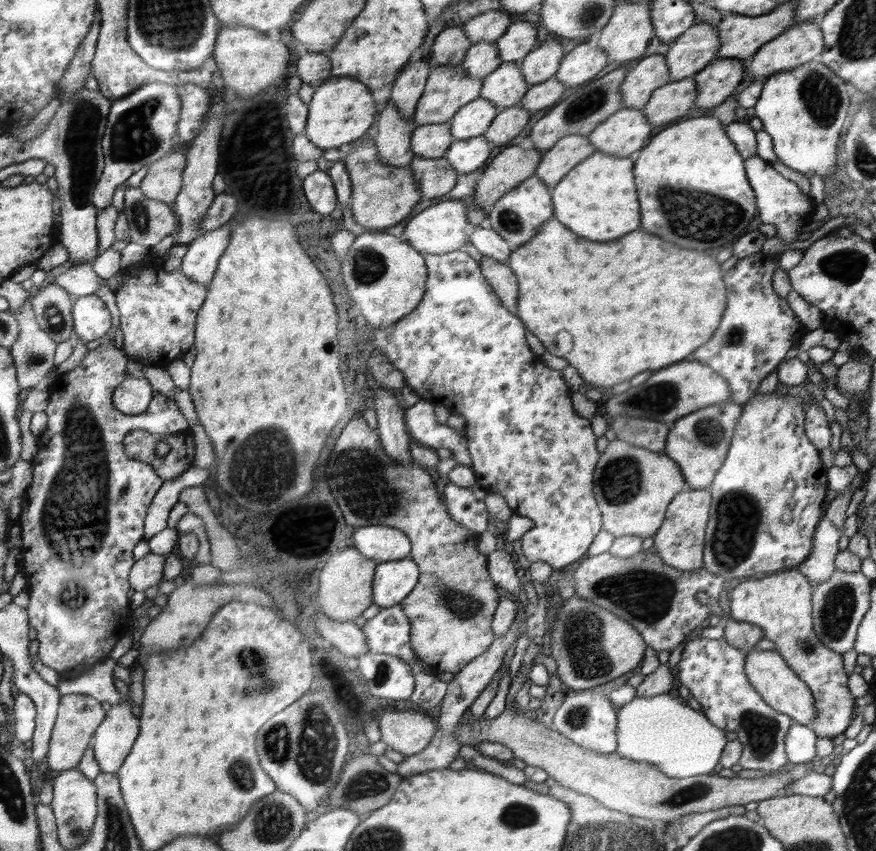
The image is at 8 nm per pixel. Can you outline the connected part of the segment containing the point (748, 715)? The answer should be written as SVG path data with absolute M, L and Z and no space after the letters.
M691 638L682 650L675 676L702 706L702 714L724 731L735 732L743 744L738 765L746 770L777 771L788 764L786 733L793 718L774 710L750 684L745 673L747 651L727 644L726 639Z

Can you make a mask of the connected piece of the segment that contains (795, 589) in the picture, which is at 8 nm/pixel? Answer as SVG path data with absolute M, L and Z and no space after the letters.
M795 568L782 570L760 580L736 581L730 590L730 618L759 626L764 636L774 642L788 666L811 689L817 715L808 724L820 737L840 740L855 706L855 696L848 688L849 677L844 672L842 655L822 645L813 627L811 598L814 592L810 580Z

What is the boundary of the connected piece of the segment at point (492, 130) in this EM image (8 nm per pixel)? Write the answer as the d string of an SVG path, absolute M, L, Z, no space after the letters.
M518 105L501 109L486 129L484 136L491 146L505 145L526 128L531 115L531 112Z

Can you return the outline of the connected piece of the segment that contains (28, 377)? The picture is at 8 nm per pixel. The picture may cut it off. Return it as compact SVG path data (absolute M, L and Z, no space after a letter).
M23 302L18 311L11 312L18 321L17 341L9 348L17 372L17 383L21 388L32 389L56 366L54 342L36 322L31 303Z

